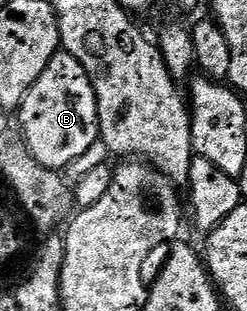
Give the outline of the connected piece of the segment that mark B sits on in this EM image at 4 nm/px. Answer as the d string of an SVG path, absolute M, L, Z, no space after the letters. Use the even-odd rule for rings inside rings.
M64 50L52 56L43 74L24 96L17 115L29 152L44 168L53 171L65 169L100 137L93 83L78 59Z

